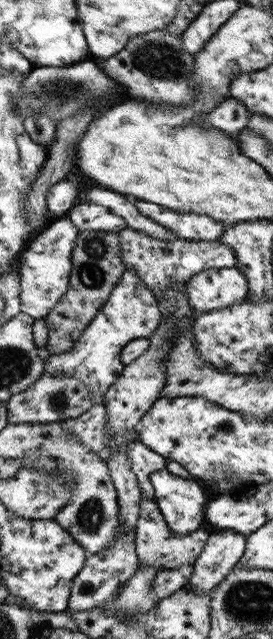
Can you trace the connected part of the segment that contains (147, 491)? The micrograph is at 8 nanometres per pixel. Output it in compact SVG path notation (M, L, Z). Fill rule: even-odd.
M138 432L134 433L133 440L126 446L125 456L132 463L134 474L137 475L137 481L141 485L142 501L154 499L156 491L152 483L152 474L166 469L165 456L150 450L149 446L138 437Z

